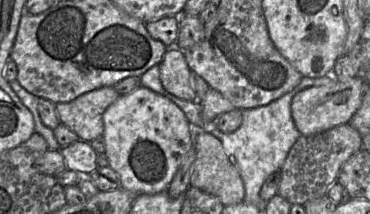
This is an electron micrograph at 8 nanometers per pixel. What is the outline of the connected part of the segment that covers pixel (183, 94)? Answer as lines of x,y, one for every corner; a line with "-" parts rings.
182,50
167,51
159,66
160,80
169,93
186,101
197,100
191,86
192,71

